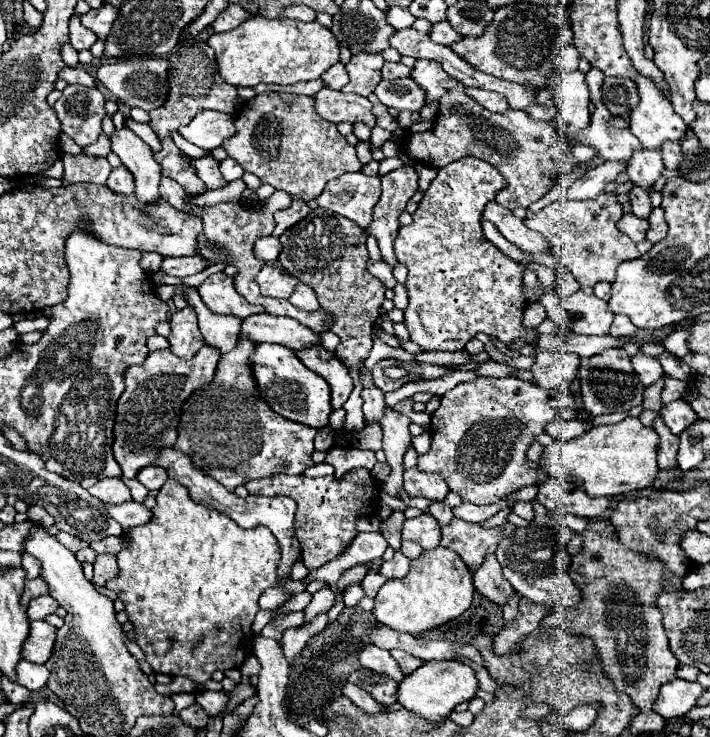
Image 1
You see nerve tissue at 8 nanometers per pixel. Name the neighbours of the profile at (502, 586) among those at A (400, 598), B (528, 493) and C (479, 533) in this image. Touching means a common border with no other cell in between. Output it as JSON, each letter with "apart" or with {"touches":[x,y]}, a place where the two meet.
{"A":{"touches":[472,580]},"B":"apart","C":{"touches":[483,560]}}

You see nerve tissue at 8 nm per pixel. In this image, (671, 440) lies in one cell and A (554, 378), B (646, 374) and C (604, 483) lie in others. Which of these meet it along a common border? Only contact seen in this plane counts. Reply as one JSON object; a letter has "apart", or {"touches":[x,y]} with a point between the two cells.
{"A":"apart","B":"apart","C":{"touches":[657,446]}}

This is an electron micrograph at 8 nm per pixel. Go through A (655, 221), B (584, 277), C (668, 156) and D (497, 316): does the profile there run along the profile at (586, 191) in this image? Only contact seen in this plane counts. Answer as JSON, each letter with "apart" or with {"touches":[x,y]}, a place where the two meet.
{"A":"apart","B":{"touches":[584,199]},"C":"apart","D":"apart"}

